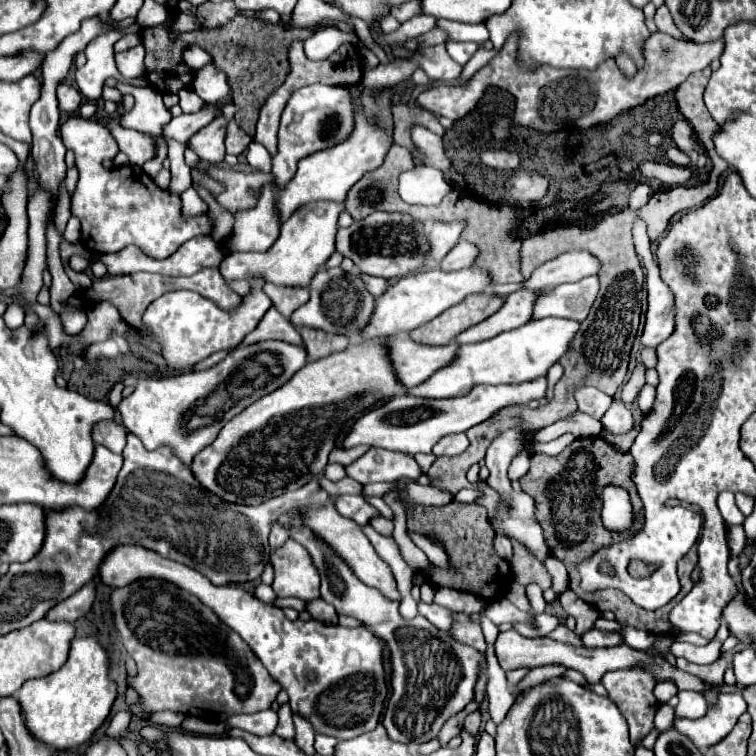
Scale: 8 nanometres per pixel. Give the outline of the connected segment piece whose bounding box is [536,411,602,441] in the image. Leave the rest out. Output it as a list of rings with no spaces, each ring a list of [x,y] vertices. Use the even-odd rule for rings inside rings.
[[[574,411],[570,415],[566,415],[564,419],[544,427],[542,431],[538,431],[538,441],[552,441],[564,433],[572,433],[576,437],[596,437],[602,429],[602,423],[582,411]]]

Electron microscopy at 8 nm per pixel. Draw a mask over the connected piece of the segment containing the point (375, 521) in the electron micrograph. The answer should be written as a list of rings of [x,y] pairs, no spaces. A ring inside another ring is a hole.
[[[379,515],[373,518],[369,523],[381,535],[384,535],[384,536],[392,535],[392,532],[394,529],[394,524],[392,520],[382,515]]]

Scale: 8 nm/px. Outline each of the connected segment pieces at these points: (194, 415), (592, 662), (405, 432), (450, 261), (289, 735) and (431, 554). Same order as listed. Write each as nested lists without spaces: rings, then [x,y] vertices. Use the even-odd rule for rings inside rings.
[[[264,341],[252,347],[238,347],[224,361],[206,371],[188,371],[182,375],[166,379],[138,379],[134,393],[122,399],[118,411],[124,419],[124,427],[136,435],[146,449],[170,447],[174,455],[190,465],[192,457],[210,445],[218,431],[228,419],[244,411],[248,405],[260,397],[272,393],[276,387],[284,385],[300,367],[306,365],[304,347],[296,347],[284,341]],[[268,353],[280,373],[274,375],[268,365],[264,365],[262,355]]]
[[[514,629],[510,631],[504,631],[498,635],[496,643],[494,643],[494,649],[496,649],[496,657],[502,665],[504,671],[510,671],[510,669],[518,669],[518,667],[540,667],[540,665],[562,665],[566,669],[574,669],[580,671],[588,683],[598,683],[601,680],[604,673],[608,671],[618,671],[618,669],[636,669],[636,667],[642,667],[646,669],[650,675],[654,675],[658,681],[674,681],[678,691],[696,691],[696,693],[708,693],[708,691],[716,691],[716,693],[744,693],[744,689],[748,689],[746,685],[740,685],[740,683],[734,683],[734,685],[728,685],[728,683],[720,683],[720,685],[714,685],[714,683],[708,683],[696,675],[690,675],[674,665],[670,665],[664,657],[660,655],[648,655],[646,651],[636,651],[628,645],[618,645],[618,647],[604,647],[604,649],[588,649],[588,647],[576,647],[576,645],[570,645],[570,643],[562,643],[562,641],[552,641],[552,639],[546,639],[546,637],[538,637],[538,639],[526,639],[522,637],[520,633],[516,633]]]
[[[540,377],[532,383],[520,383],[518,387],[506,387],[506,385],[480,385],[474,387],[466,397],[460,399],[420,399],[420,397],[408,397],[408,395],[396,395],[388,403],[384,403],[378,409],[370,409],[360,419],[356,419],[342,439],[342,449],[352,449],[356,445],[368,445],[368,447],[382,447],[406,455],[416,453],[430,453],[432,447],[438,443],[440,437],[448,433],[462,433],[470,427],[486,421],[492,417],[498,409],[514,405],[514,403],[528,403],[532,399],[542,399],[546,393],[546,377]]]
[[[460,241],[442,261],[440,261],[440,271],[460,271],[460,269],[466,269],[474,263],[478,255],[478,249],[476,245],[468,243],[468,241]]]
[[[282,705],[278,711],[278,727],[274,735],[282,739],[294,739],[294,723],[292,723],[292,711],[288,705]]]
[[[410,533],[410,539],[428,555],[428,559],[434,563],[434,565],[440,565],[440,567],[448,567],[448,557],[444,553],[442,547],[434,545],[432,541],[428,541],[426,537],[418,535],[418,533]]]

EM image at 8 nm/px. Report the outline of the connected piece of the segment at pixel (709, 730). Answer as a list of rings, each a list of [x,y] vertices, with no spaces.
[[[718,695],[716,705],[708,707],[700,719],[680,717],[674,721],[678,733],[692,739],[698,749],[708,748],[724,739],[734,729],[738,717],[746,711],[742,695]]]

